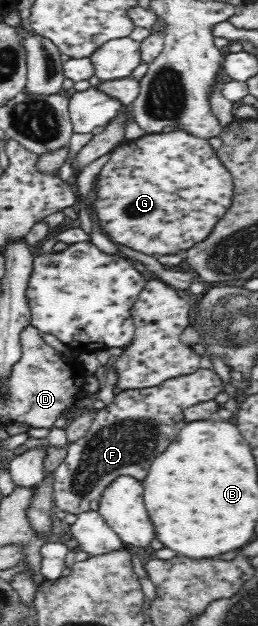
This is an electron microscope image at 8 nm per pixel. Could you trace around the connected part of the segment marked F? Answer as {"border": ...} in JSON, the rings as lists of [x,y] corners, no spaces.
{"border":[[[200,368],[197,372],[164,380],[154,387],[116,391],[110,404],[103,409],[96,410],[95,418],[85,436],[67,444],[67,454],[63,462],[53,471],[55,509],[78,516],[83,512],[91,511],[90,501],[101,499],[107,486],[118,476],[132,476],[143,482],[153,458],[159,456],[171,444],[171,440],[179,436],[179,431],[187,423],[183,415],[186,408],[206,400],[213,400],[223,390],[223,380],[214,369]]]}

